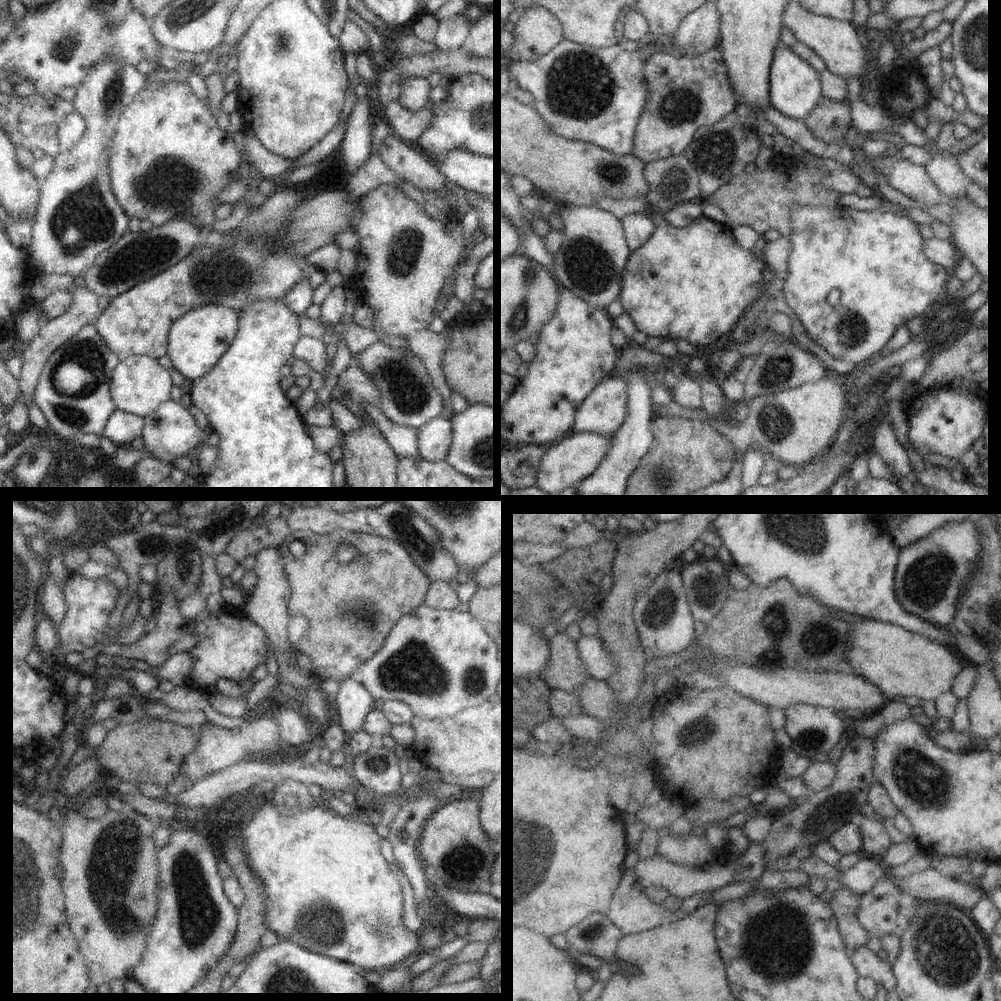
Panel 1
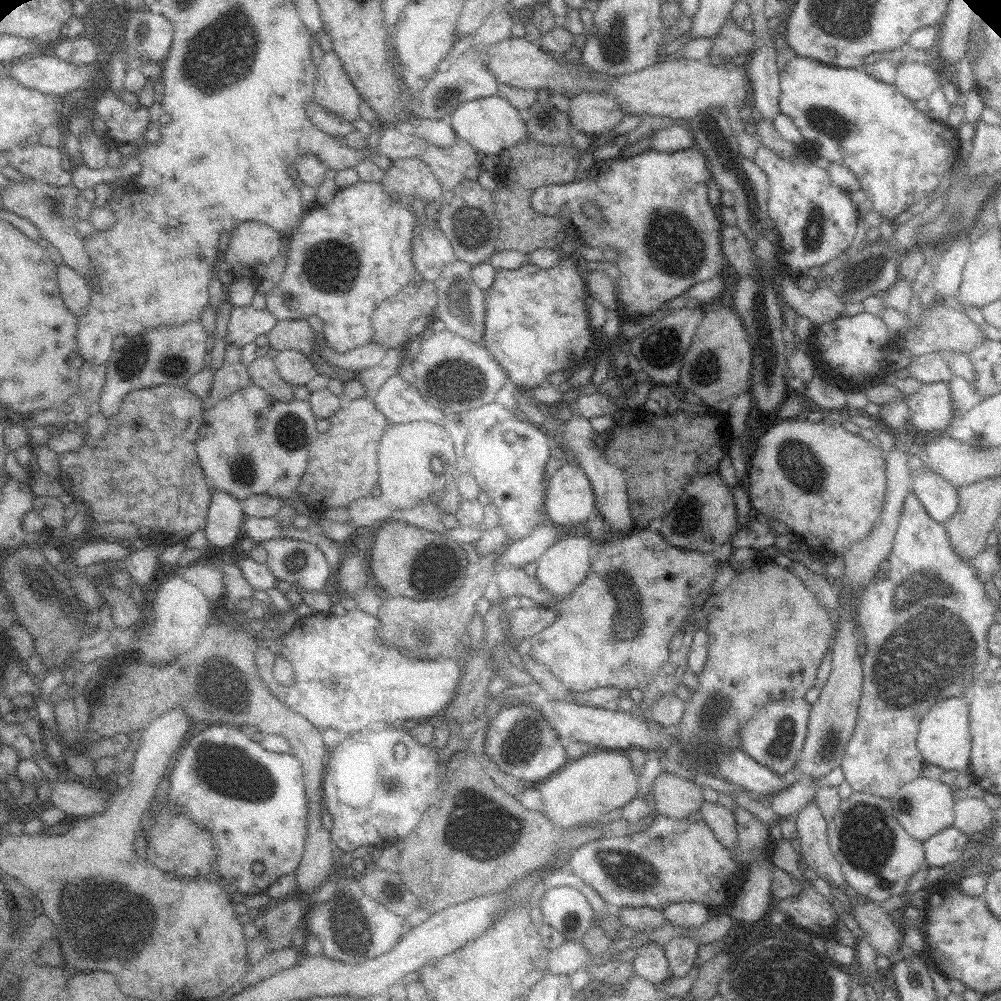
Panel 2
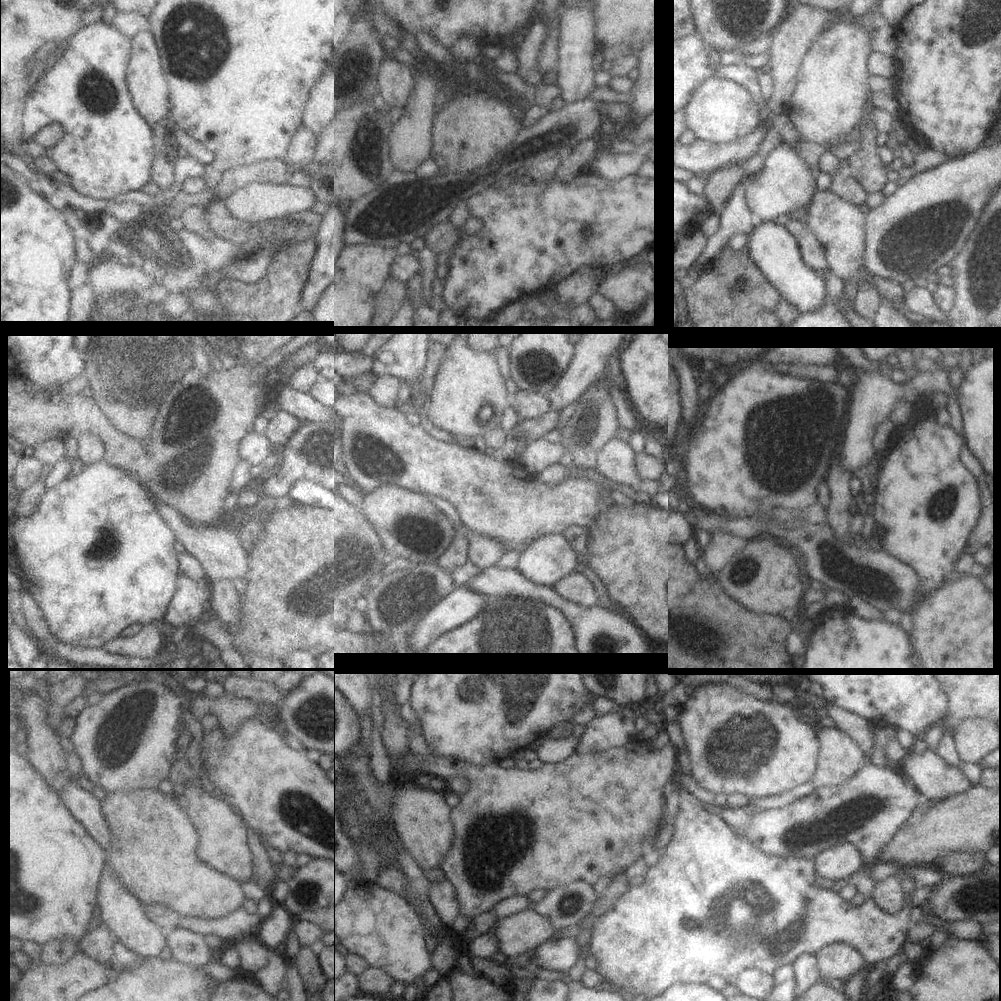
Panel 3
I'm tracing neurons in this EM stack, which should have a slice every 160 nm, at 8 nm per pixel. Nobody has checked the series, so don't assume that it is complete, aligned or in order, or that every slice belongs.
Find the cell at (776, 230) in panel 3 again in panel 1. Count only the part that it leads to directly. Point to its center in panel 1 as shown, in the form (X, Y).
(796, 92)

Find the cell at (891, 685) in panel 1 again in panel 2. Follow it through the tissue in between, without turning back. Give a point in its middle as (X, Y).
(586, 788)

